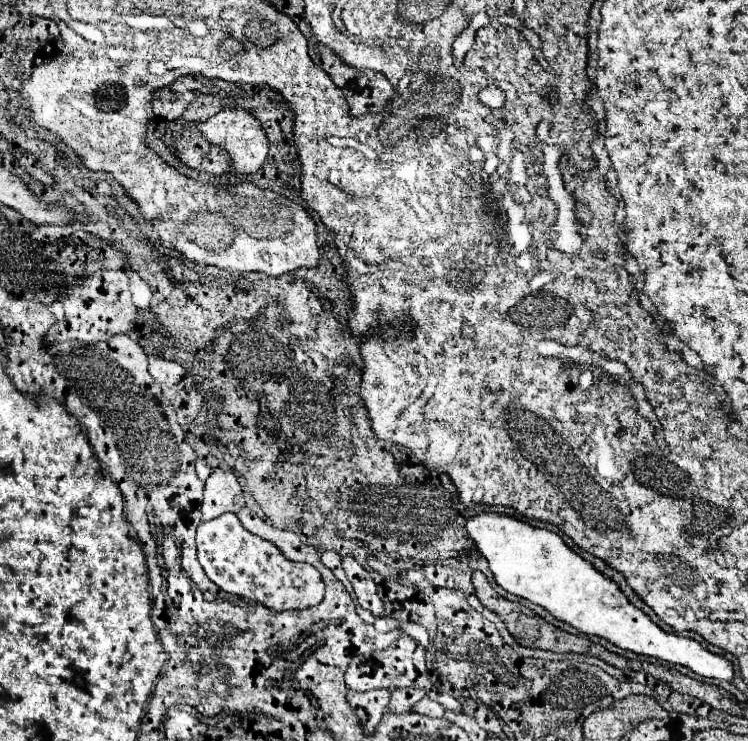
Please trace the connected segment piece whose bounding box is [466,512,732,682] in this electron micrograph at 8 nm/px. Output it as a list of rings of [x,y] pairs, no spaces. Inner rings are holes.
[[[480,512],[470,516],[466,530],[482,556],[488,560],[494,580],[506,592],[526,598],[546,608],[554,618],[574,626],[576,630],[600,636],[618,648],[686,666],[706,678],[718,678],[726,682],[732,680],[730,660],[720,654],[712,654],[692,638],[670,636],[664,632],[624,596],[614,580],[572,552],[558,534],[544,528],[534,528],[522,520],[496,512]]]

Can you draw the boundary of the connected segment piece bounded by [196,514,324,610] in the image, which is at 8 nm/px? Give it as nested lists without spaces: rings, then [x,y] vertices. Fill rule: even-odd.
[[[222,514],[214,520],[202,522],[198,526],[196,544],[200,566],[204,568],[206,576],[224,592],[260,602],[270,610],[310,608],[320,604],[324,598],[324,584],[314,566],[284,558],[274,544],[248,532],[236,514]]]

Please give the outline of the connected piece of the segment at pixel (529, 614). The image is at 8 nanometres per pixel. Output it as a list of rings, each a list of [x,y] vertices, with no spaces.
[[[476,570],[476,572],[472,574],[472,584],[474,584],[474,588],[476,588],[476,596],[478,596],[478,600],[480,600],[486,608],[490,608],[492,612],[498,614],[498,618],[506,624],[508,632],[516,638],[516,642],[518,642],[520,646],[526,646],[526,648],[542,648],[542,650],[552,650],[552,652],[600,654],[600,650],[602,650],[600,644],[592,644],[588,638],[570,634],[570,632],[562,630],[562,628],[558,628],[558,626],[554,626],[554,624],[548,624],[544,618],[540,618],[538,614],[534,614],[530,608],[522,606],[520,602],[508,602],[506,598],[498,596],[496,590],[488,584],[486,576],[484,576],[480,570]]]

